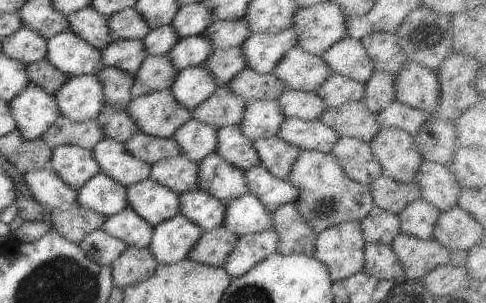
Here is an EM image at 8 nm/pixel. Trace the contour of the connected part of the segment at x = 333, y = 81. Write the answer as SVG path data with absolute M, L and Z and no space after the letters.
M334 73L314 91L324 100L328 108L341 106L350 100L362 100L364 92L365 84Z

